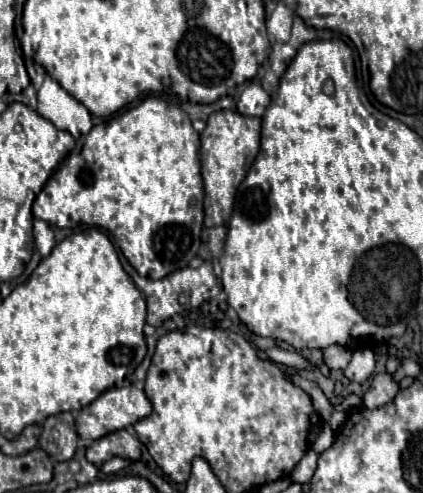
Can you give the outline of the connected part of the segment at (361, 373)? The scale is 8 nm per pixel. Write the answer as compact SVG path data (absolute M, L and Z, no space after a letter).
M371 349L357 350L349 362L349 366L343 370L343 374L353 382L365 382L375 370L375 354Z

